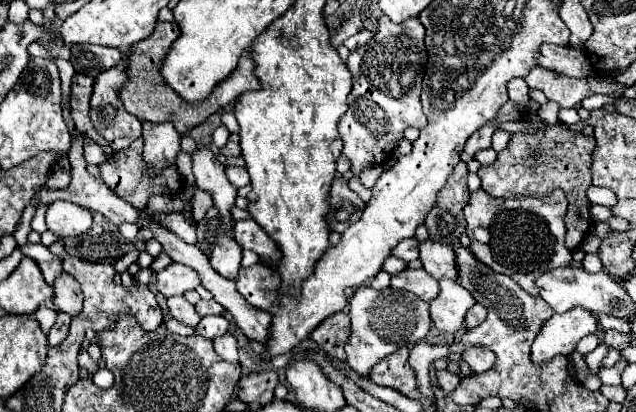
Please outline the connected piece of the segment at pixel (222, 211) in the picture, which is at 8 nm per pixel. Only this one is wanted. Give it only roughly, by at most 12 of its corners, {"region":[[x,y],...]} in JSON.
{"region":[[208,147],[194,151],[198,189],[212,195],[218,221],[232,229],[236,187]]}

